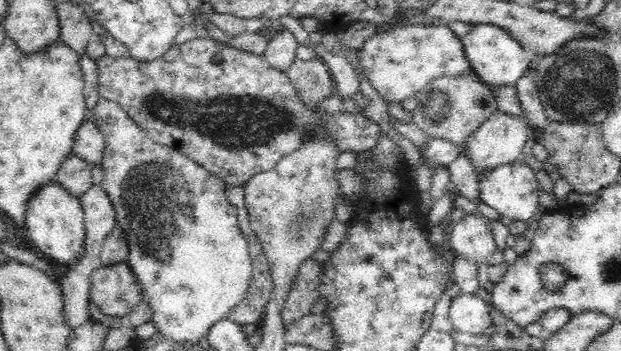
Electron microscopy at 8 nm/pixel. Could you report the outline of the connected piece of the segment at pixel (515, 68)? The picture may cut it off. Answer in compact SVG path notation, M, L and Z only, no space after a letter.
M472 25L472 30L460 40L471 74L492 87L515 85L517 80L523 76L523 72L530 66L531 58L525 54L521 44L503 28L496 25Z

